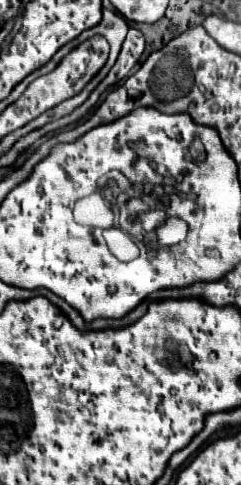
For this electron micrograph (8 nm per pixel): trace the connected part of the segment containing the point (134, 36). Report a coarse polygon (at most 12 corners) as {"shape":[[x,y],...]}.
{"shape":[[128,30],[122,50],[138,52],[140,60],[144,52],[142,32]]}

